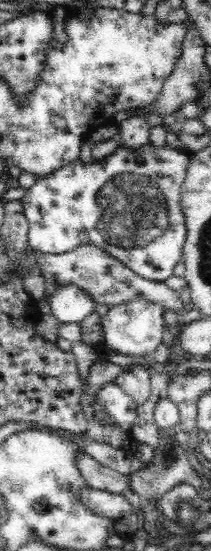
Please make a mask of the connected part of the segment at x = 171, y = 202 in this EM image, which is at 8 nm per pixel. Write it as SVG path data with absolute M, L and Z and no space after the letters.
M121 141L108 157L93 158L88 163L76 157L72 163L52 170L47 176L39 177L21 198L29 227L28 248L43 254L62 254L82 245L89 245L123 263L144 279L164 282L173 277L174 266L182 260L188 233L186 214L180 204L182 183L186 179L186 169L195 155L183 144L180 149L173 149L167 144L155 147L149 141L146 145L129 149Z

